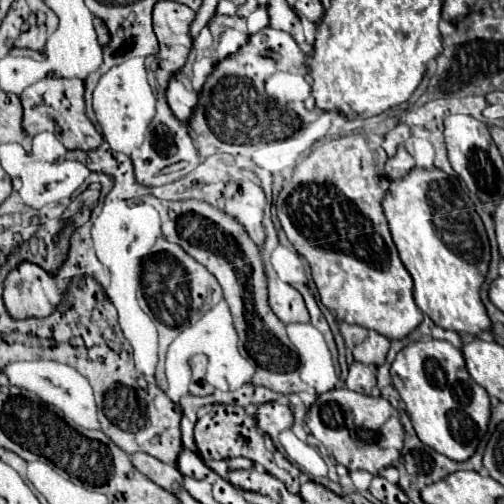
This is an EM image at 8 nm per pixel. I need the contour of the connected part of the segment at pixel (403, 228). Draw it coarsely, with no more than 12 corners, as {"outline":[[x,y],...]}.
{"outline":[[414,167],[382,199],[414,301],[488,331],[490,243],[460,181]]}

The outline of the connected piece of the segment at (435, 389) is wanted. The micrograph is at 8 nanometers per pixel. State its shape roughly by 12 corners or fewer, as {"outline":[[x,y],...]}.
{"outline":[[416,341],[390,375],[418,439],[466,461],[490,399],[448,341]]}

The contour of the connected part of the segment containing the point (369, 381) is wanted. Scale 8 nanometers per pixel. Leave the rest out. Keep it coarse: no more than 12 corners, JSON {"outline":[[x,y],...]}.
{"outline":[[354,361],[346,387],[370,395],[376,367]]}

